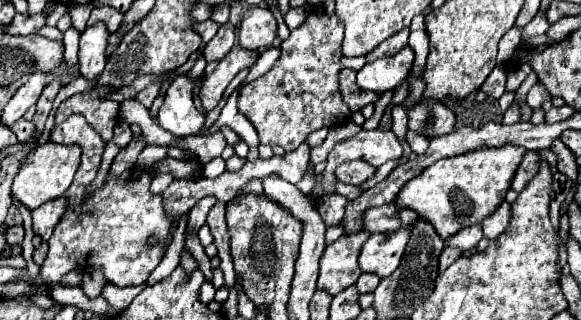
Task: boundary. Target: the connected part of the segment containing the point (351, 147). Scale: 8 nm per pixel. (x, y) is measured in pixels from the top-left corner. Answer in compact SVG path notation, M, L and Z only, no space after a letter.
M372 130L372 132L358 132L352 138L334 146L328 154L324 174L324 190L326 194L334 192L334 170L348 160L364 160L372 166L382 166L390 160L398 160L402 156L402 144L392 130Z

